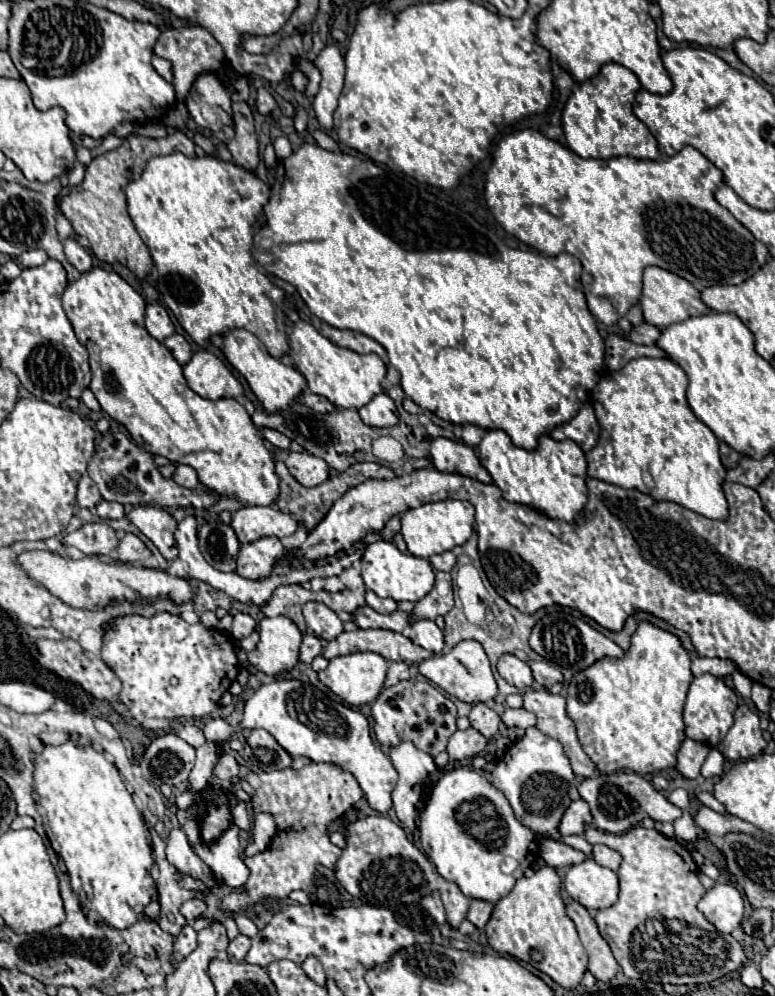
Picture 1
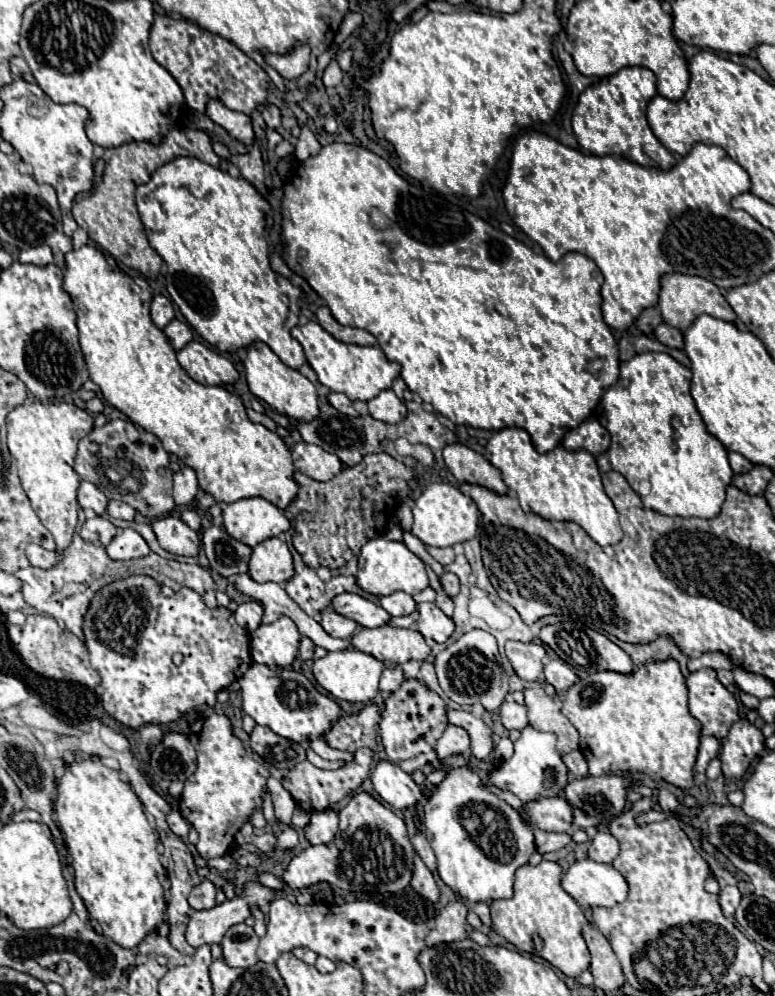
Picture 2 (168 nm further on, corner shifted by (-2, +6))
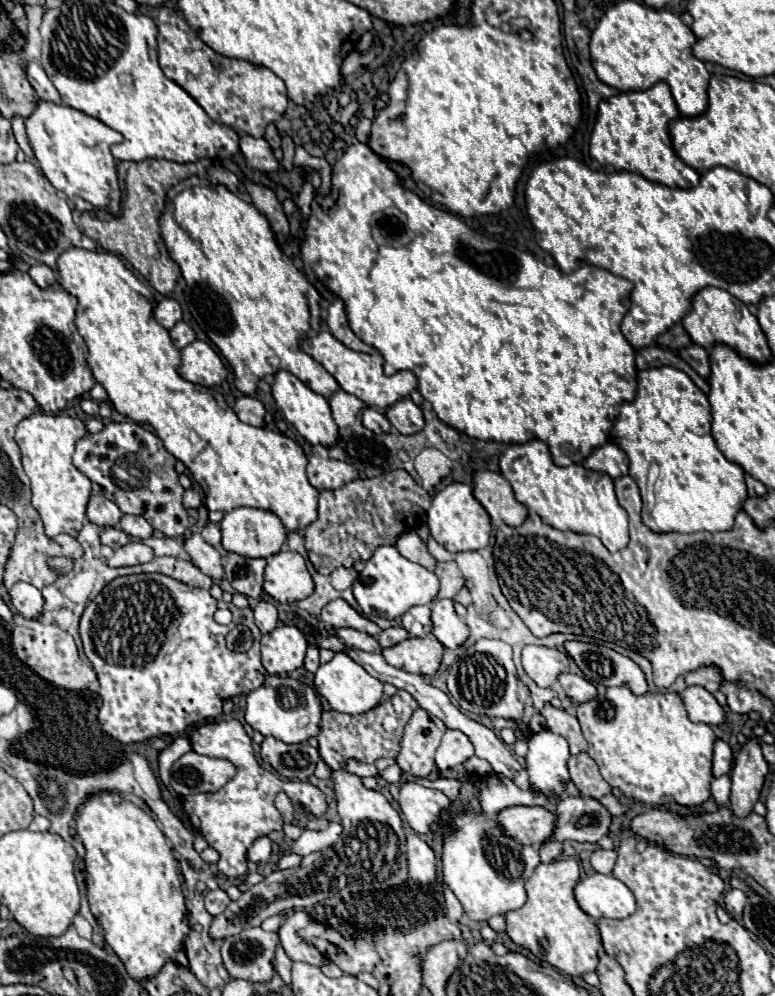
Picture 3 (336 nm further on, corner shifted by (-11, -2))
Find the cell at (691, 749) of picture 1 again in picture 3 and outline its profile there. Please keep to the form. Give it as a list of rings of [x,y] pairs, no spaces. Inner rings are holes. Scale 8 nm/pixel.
[[[716,740],[714,742],[714,760],[712,760],[712,774],[714,778],[720,778],[728,774],[732,768],[732,750],[726,742]]]

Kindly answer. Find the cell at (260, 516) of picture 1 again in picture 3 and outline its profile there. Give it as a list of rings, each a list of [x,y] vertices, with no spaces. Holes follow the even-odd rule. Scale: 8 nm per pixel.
[[[234,508],[232,512],[224,514],[222,520],[222,546],[228,552],[236,552],[240,556],[250,556],[250,558],[268,558],[272,554],[276,554],[282,544],[286,542],[286,528],[282,524],[282,520],[268,510],[258,510],[258,508]]]

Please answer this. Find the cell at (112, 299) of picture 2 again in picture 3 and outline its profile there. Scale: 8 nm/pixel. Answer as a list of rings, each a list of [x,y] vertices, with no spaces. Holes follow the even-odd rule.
[[[68,248],[58,260],[60,284],[78,298],[76,328],[88,346],[88,366],[98,384],[104,386],[112,406],[138,424],[150,424],[166,450],[176,456],[194,476],[204,492],[208,510],[230,512],[238,506],[252,506],[274,512],[288,532],[306,528],[316,520],[318,490],[306,478],[308,458],[302,448],[280,432],[268,428],[254,428],[236,416],[232,406],[220,394],[220,400],[206,386],[184,380],[178,374],[182,364],[180,352],[170,340],[166,328],[154,318],[152,292],[126,268],[126,264],[112,252],[90,252],[82,248]]]

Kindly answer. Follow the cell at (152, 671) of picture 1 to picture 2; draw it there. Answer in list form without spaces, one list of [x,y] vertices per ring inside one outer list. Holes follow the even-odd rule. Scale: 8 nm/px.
[[[129,576],[123,580],[115,580],[111,584],[107,584],[107,588],[101,588],[99,592],[95,592],[87,616],[83,616],[83,634],[85,634],[85,644],[89,650],[89,658],[91,658],[91,666],[95,668],[95,672],[101,676],[101,688],[105,690],[101,696],[101,704],[105,708],[105,712],[115,718],[119,724],[127,726],[127,728],[139,728],[143,724],[166,725],[169,722],[179,720],[185,712],[197,708],[197,706],[215,706],[215,694],[223,688],[227,688],[231,682],[239,680],[247,668],[251,666],[251,654],[249,654],[249,632],[245,628],[239,628],[239,624],[235,624],[235,616],[229,608],[217,606],[217,608],[209,608],[203,602],[203,596],[199,592],[195,592],[193,588],[181,588],[179,592],[175,592],[173,596],[161,596],[159,592],[159,582],[151,576]],[[173,654],[181,654],[183,662],[175,664],[173,662]]]

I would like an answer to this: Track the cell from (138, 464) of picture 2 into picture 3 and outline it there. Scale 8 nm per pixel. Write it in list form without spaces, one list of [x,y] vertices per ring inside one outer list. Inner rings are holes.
[[[108,422],[102,432],[88,434],[76,442],[76,468],[90,478],[92,492],[112,500],[124,514],[146,518],[164,536],[182,536],[188,528],[188,512],[182,506],[184,488],[174,470],[176,458],[162,446],[162,440],[144,426],[128,422]]]

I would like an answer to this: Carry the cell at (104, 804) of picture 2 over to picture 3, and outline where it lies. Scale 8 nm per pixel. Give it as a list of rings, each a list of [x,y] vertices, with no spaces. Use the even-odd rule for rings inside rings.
[[[98,792],[78,808],[76,832],[86,848],[86,888],[90,910],[96,916],[104,940],[124,962],[128,974],[136,980],[152,978],[166,960],[174,960],[182,940],[188,934],[186,900],[182,896],[182,878],[176,870],[176,860],[166,836],[156,822],[128,798],[118,792]]]

